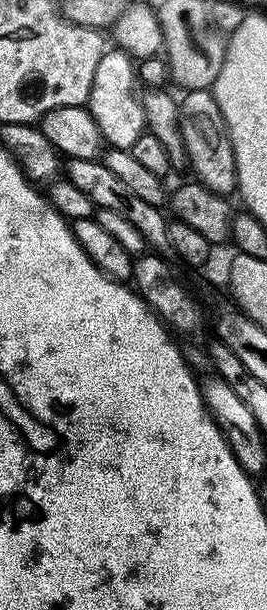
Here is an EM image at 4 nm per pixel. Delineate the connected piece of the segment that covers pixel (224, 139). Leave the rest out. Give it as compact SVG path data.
M191 90L184 97L185 99L180 99L177 107L176 119L188 169L193 169L192 177L213 193L222 196L229 196L229 193L232 195L237 189L235 152L219 104L213 99L213 91Z

